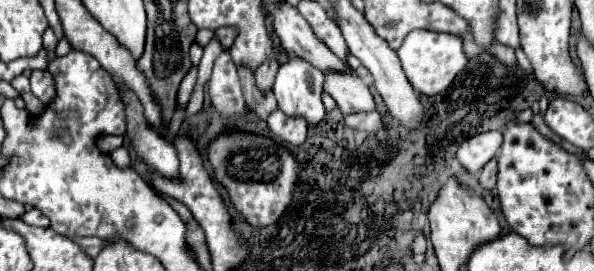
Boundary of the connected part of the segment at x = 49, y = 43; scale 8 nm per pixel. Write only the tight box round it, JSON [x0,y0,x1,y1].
[44,28,58,62]

